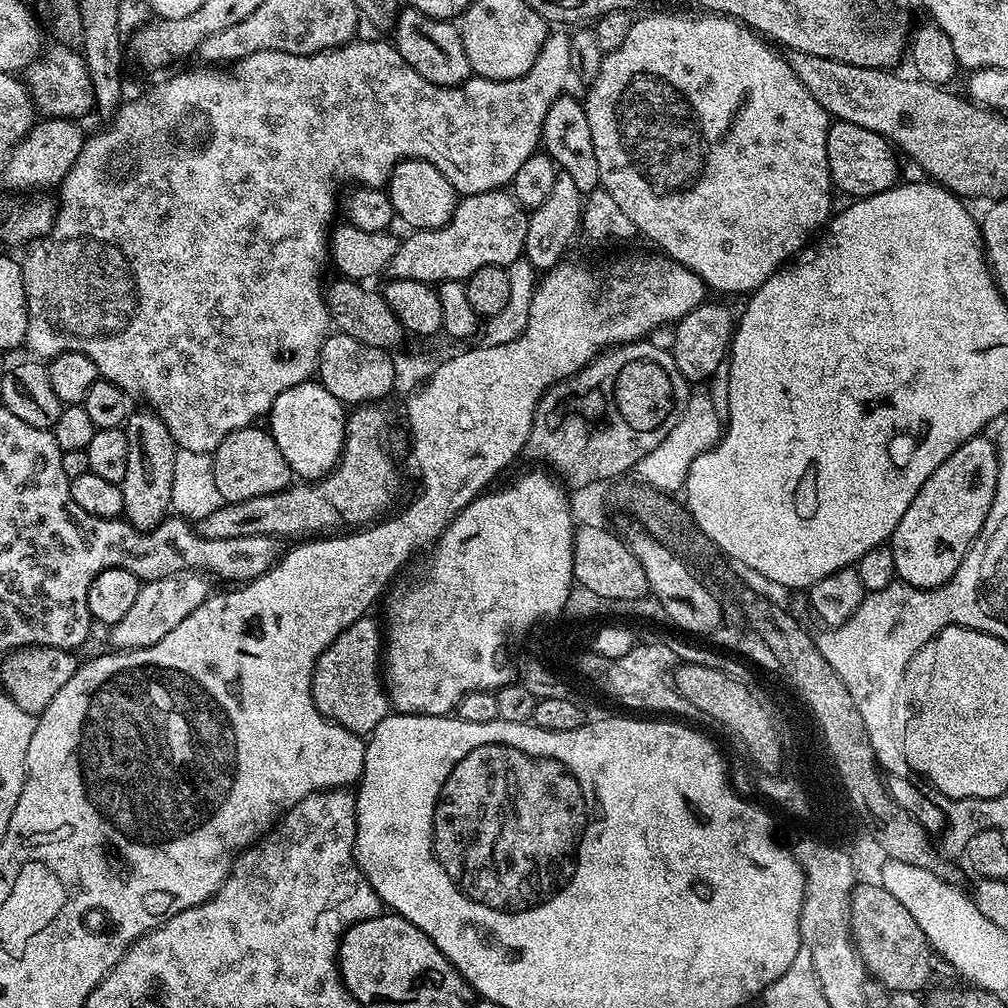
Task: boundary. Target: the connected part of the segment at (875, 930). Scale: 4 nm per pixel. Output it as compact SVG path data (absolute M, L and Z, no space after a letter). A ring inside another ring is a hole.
M859 881L851 894L851 932L864 958L865 971L880 978L890 992L920 992L931 978L947 983L954 969L937 954L910 911L878 882Z

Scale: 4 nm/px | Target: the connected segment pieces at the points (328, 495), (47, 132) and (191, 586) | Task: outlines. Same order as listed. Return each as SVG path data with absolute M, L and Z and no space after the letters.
M369 402L353 407L347 413L344 421L344 450L340 453L340 463L328 475L322 477L321 480L293 482L288 487L274 494L262 494L258 498L246 498L242 502L225 502L221 508L214 510L214 514L206 514L206 518L195 521L194 527L196 532L202 538L242 538L243 536L271 536L273 538L281 538L280 536L300 536L296 538L308 538L313 534L332 534L337 530L359 530L371 525L377 518L383 517L385 515L383 512L395 502L396 495L400 492L400 472L396 469L396 464L392 461L392 456L388 453L387 446L384 445L384 431L388 428L388 412L386 409L380 407L384 406L376 402Z
M60 116L44 118L34 124L33 128L24 135L24 139L16 141L8 159L3 161L4 184L8 187L5 189L16 194L32 194L37 190L48 190L51 184L52 187L59 186L66 178L70 166L74 166L86 139L86 132L83 132L78 125L76 120L64 120Z
M179 572L173 576L141 583L138 598L134 598L129 612L122 617L122 622L111 625L111 647L116 650L145 648L166 638L166 634L170 634L170 630L174 630L178 622L190 618L190 614L194 614L194 610L198 610L198 606L208 600L208 580L209 577L202 572Z

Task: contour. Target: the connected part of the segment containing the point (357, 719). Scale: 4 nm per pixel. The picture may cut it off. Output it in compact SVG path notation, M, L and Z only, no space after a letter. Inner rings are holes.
M368 614L361 620L355 620L347 630L338 634L335 642L317 658L316 669L312 675L314 706L318 706L318 710L327 720L333 720L361 738L371 734L378 722L382 722L390 714L390 701L382 679L382 628L377 621L376 624Z

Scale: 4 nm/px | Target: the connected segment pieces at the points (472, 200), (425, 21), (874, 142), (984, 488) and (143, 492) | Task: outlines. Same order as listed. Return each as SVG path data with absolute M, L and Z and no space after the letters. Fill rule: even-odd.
M497 190L463 197L457 203L451 220L442 228L421 228L409 231L398 246L398 254L390 258L387 275L393 280L417 280L423 284L439 286L443 280L467 282L474 270L482 270L482 266L498 266L507 268L515 260L524 255L526 230L529 213L515 200L511 191Z
M405 7L396 17L394 25L394 43L398 54L426 78L426 82L454 88L464 83L473 75L470 62L466 58L466 50L462 46L460 29L453 21L435 20L418 10Z
M833 119L828 125L826 134L826 158L830 166L830 178L835 191L845 192L848 198L873 196L895 188L902 176L901 165L896 165L897 153L893 145L884 136L879 136L874 130L866 130L866 126L854 126L854 122Z
M987 435L970 438L914 494L914 502L902 514L902 522L894 530L890 547L894 554L896 575L915 588L937 588L958 570L962 558L990 514L994 490L998 482L996 445Z
M151 410L133 411L124 424L126 434L126 478L122 478L123 519L133 524L137 530L147 530L158 526L169 515L172 507L172 487L174 486L174 458L178 451L166 422Z

